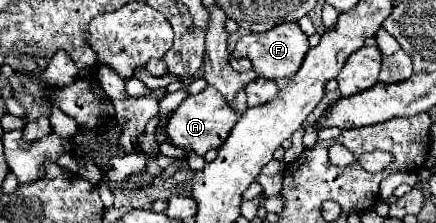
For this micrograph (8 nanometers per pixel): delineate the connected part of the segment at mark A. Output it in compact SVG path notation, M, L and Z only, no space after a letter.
M207 86L197 96L189 96L185 102L181 102L175 114L167 120L167 140L183 150L191 148L197 154L205 156L207 150L219 148L227 140L233 124L237 124L239 118L241 116L225 102L225 98L213 86Z

